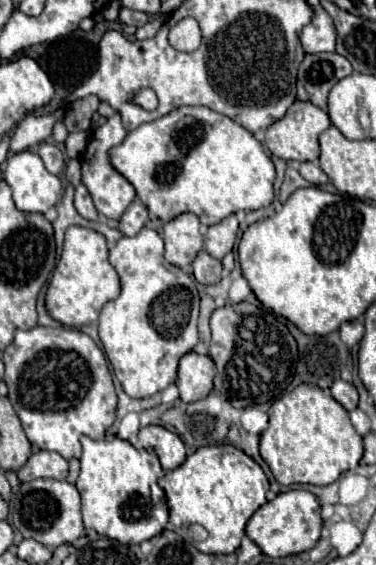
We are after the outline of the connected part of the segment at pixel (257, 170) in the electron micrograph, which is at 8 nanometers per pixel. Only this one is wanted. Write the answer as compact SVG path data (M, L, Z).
M206 106L178 108L166 118L140 124L136 130L128 132L122 144L110 150L110 162L134 186L146 208L162 222L168 222L182 212L192 212L200 218L202 226L212 226L238 210L248 212L264 208L274 198L272 184L276 170L270 156L262 150L262 144L238 122Z

